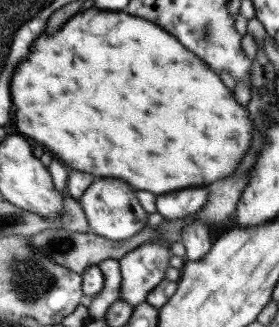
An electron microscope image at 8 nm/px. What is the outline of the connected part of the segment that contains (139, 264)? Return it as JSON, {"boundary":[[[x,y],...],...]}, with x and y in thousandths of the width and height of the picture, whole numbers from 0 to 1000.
{"boundary":[[[552,728],[538,746],[502,746],[430,786],[419,795],[434,847],[427,911],[459,936],[509,930],[523,899],[591,856],[609,777],[609,752],[588,746],[581,728]]]}

